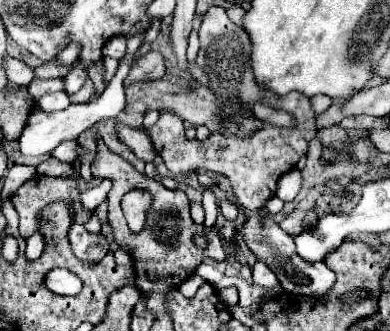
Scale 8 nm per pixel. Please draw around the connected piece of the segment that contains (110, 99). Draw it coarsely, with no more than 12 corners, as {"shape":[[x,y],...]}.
{"shape":[[127,37],[117,75],[93,103],[33,111],[19,151],[43,157],[125,109],[123,79],[145,41]]}

